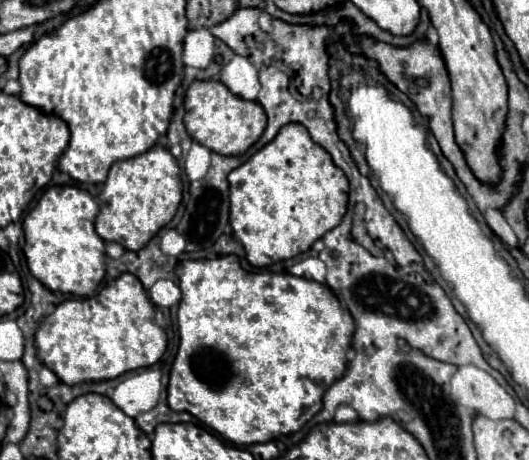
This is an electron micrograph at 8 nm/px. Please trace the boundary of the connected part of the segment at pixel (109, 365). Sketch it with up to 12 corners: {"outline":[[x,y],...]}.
{"outline":[[133,273],[67,299],[37,333],[67,383],[155,365],[167,347]]}

